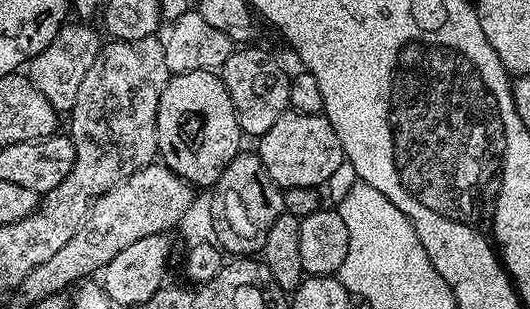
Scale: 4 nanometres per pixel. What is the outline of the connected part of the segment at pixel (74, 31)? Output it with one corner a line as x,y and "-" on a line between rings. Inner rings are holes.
66,22
65,26
59,29
59,33
51,41
51,45
47,45
47,49
43,49
43,53
36,55
27,64
27,78
29,82
35,85
35,89
39,89
39,93
43,93
43,97
47,97
47,101
51,101
51,105
58,113
72,111
75,105
75,97
79,97
79,84
83,82
87,69
91,69
91,65
95,65
95,57
101,52
103,46
103,39
99,31
99,36
97,36
96,29
85,24
88,22
77,22
81,23

